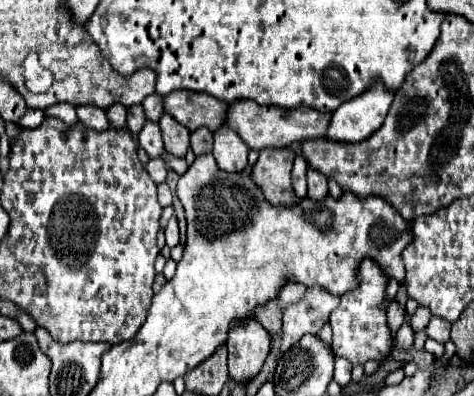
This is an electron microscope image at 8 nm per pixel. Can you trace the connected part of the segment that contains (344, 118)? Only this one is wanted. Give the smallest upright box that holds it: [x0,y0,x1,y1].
[325,85,391,143]

